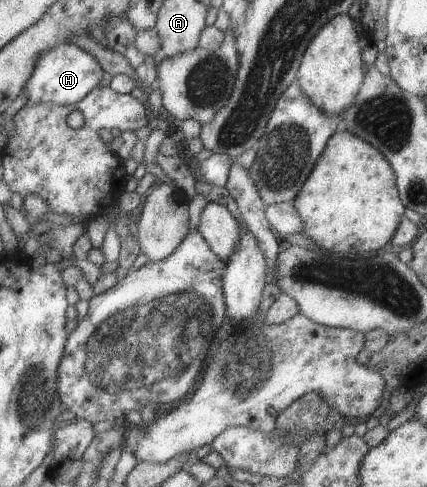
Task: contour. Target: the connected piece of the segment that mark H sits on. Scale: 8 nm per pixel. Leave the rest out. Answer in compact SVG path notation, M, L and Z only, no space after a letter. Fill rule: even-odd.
M62 42L42 51L36 57L29 79L26 79L22 87L22 92L28 105L36 103L71 105L82 100L91 88L96 87L103 74L105 72L91 54L77 46Z

